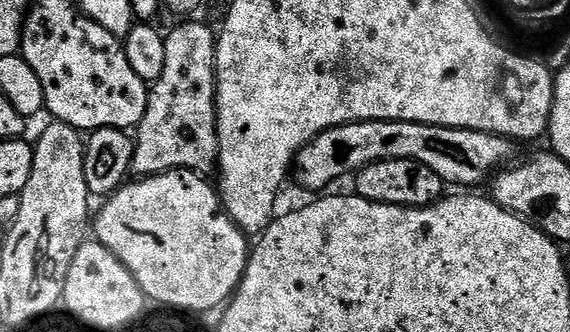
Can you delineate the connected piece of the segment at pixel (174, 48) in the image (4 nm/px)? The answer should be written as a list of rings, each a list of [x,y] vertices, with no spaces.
[[[184,19],[172,30],[167,30],[166,68],[148,90],[146,115],[134,130],[132,146],[132,173],[137,178],[157,177],[171,169],[190,169],[193,173],[208,175],[217,168],[220,159],[218,131],[216,130],[216,38],[214,29],[194,19]]]

